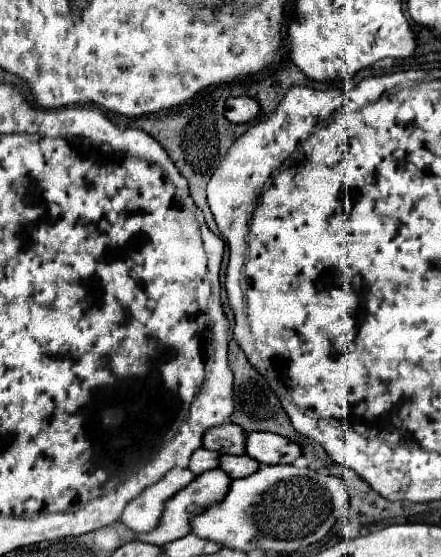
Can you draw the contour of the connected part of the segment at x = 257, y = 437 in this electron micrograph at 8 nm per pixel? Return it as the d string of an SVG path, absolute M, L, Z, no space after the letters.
M252 432L246 436L246 454L262 464L292 464L300 446L274 432Z

